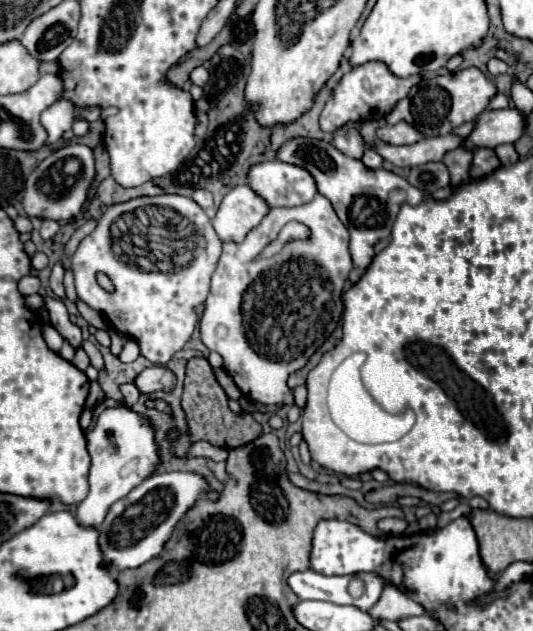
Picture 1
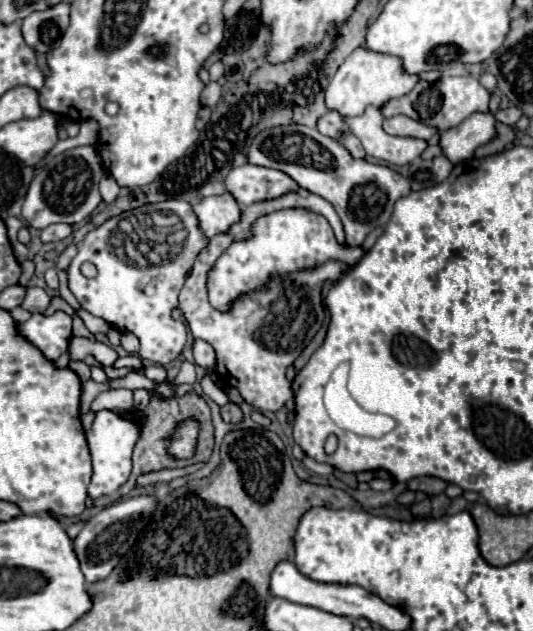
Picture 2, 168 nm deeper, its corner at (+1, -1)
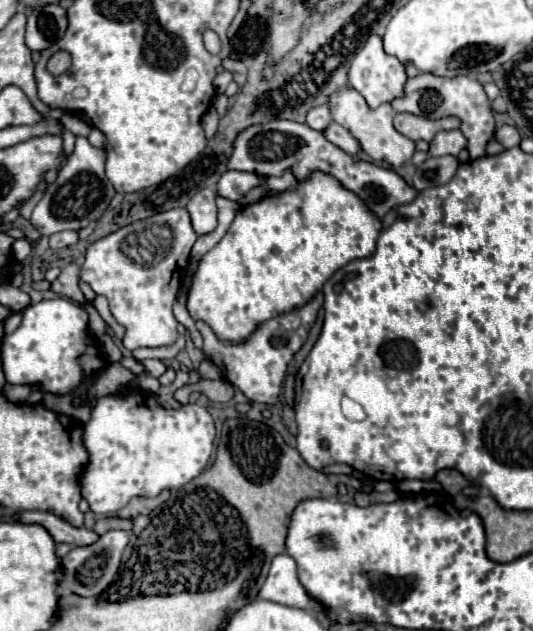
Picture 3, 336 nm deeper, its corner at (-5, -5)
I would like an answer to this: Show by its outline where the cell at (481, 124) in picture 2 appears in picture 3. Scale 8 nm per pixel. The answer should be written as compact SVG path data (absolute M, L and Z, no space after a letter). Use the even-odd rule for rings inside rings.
M442 130L432 138L428 154L430 156L446 156L446 154L458 156L458 152L464 146L466 146L466 138L462 136L460 130Z

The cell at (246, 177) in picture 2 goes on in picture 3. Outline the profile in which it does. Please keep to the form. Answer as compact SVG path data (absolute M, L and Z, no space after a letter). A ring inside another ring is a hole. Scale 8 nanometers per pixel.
M226 170L216 184L216 196L238 200L240 194L248 194L248 190L258 186L262 180L264 178L260 178L260 176L250 176L250 172Z

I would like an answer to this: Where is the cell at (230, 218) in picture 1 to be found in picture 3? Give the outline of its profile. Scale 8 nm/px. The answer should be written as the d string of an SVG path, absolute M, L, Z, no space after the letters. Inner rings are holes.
M204 188L188 200L186 210L192 218L192 226L194 226L196 234L206 234L206 232L210 232L210 228L214 228L214 224L216 224L216 202L214 202L214 198L216 198L214 192L210 188Z

